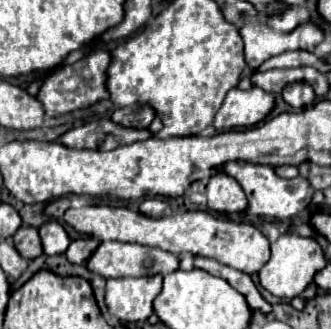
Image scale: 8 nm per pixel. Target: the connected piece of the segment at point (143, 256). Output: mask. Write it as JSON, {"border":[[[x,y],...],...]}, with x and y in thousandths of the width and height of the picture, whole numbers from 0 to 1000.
{"border":[[[302,736],[302,748],[266,784],[260,815],[308,845],[471,839],[538,821],[538,778],[423,742]]]}

